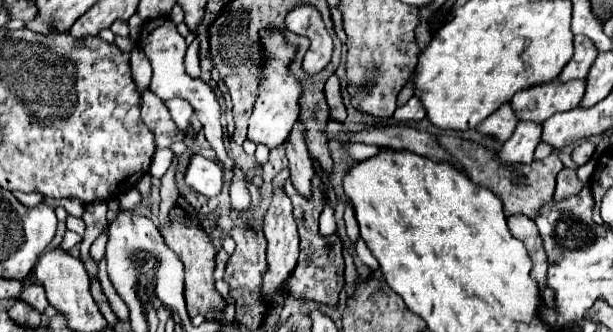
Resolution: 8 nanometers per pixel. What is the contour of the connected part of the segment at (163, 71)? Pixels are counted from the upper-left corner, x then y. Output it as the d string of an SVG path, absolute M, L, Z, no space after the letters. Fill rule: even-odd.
M155 17L155 19L145 21L145 25L143 25L143 29L141 29L139 45L141 45L141 49L143 49L145 55L147 55L147 59L149 59L151 65L153 65L153 79L151 79L151 87L149 87L149 89L151 89L157 97L161 97L161 99L173 99L173 97L185 99L185 101L193 107L197 119L201 121L203 133L205 133L205 137L207 137L207 141L209 141L209 145L213 147L213 151L217 153L219 161L221 161L227 169L231 169L235 163L233 163L233 159L227 155L227 151L225 151L225 147L223 147L223 129L221 129L221 121L219 121L221 111L219 111L219 103L217 103L217 99L215 99L215 91L213 91L211 85L207 85L205 81L189 77L189 73L185 71L183 57L185 57L187 45L185 45L185 39L177 33L175 23L173 23L169 17Z

